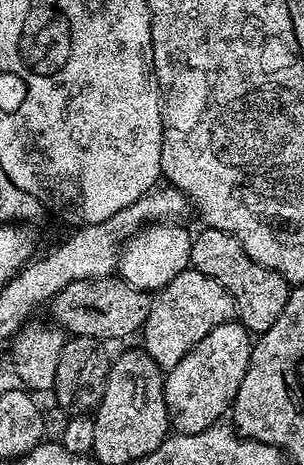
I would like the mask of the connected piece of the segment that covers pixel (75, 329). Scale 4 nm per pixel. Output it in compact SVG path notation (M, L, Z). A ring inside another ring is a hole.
M121 277L81 279L54 296L52 319L70 337L83 335L103 341L126 339L129 335L137 336L141 332L153 304L151 292L134 288Z

